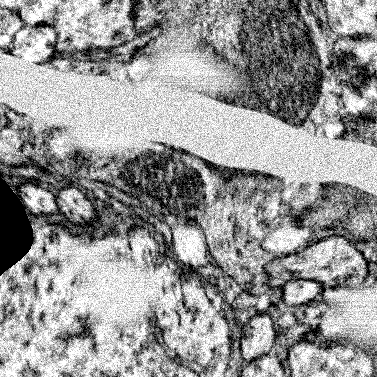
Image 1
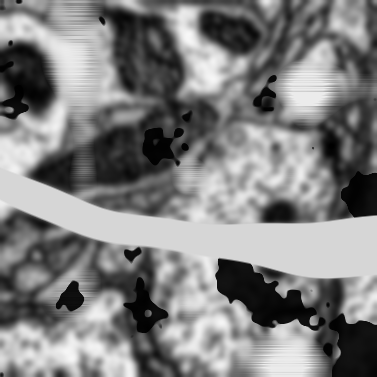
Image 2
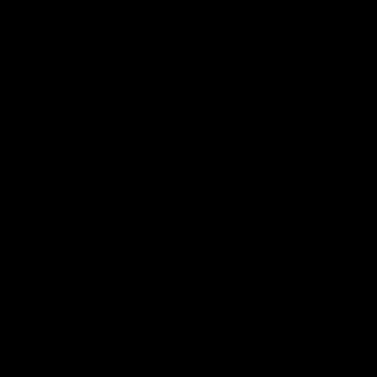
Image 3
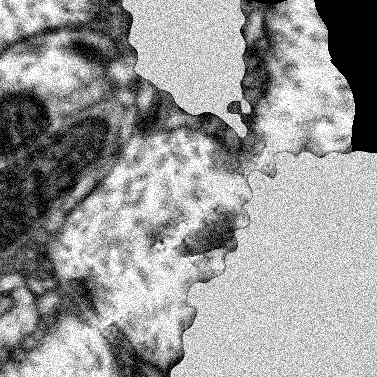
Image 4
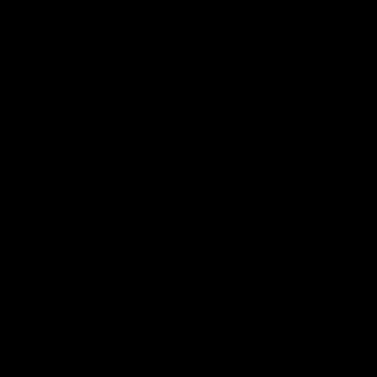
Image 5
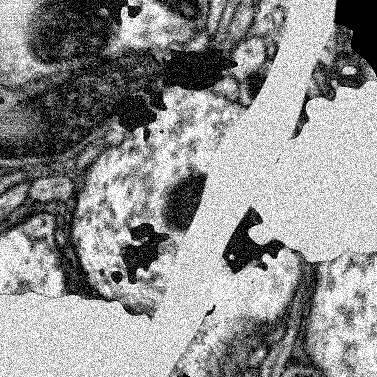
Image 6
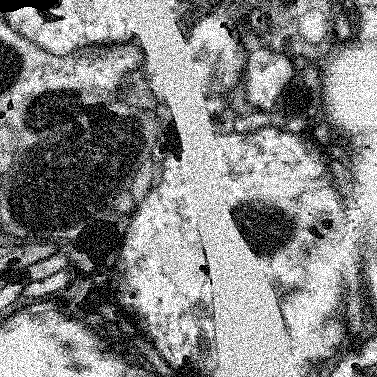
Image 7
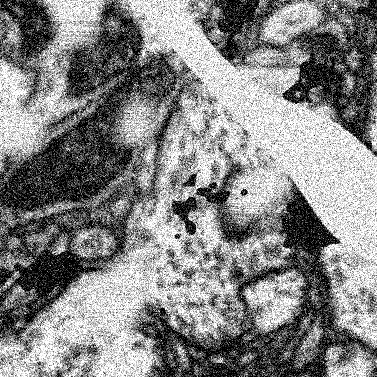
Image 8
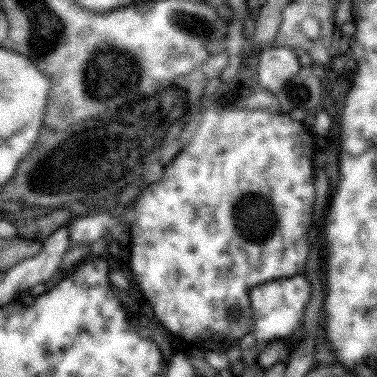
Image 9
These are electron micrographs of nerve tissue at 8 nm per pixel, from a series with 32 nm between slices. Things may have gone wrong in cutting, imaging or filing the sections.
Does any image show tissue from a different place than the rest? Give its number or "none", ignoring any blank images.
1

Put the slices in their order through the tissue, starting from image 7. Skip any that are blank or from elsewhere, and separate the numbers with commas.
7, 4, 9, 6, 8, 2

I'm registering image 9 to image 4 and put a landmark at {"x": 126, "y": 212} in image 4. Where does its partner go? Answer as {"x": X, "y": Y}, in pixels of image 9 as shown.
{"x": 212, "y": 182}

